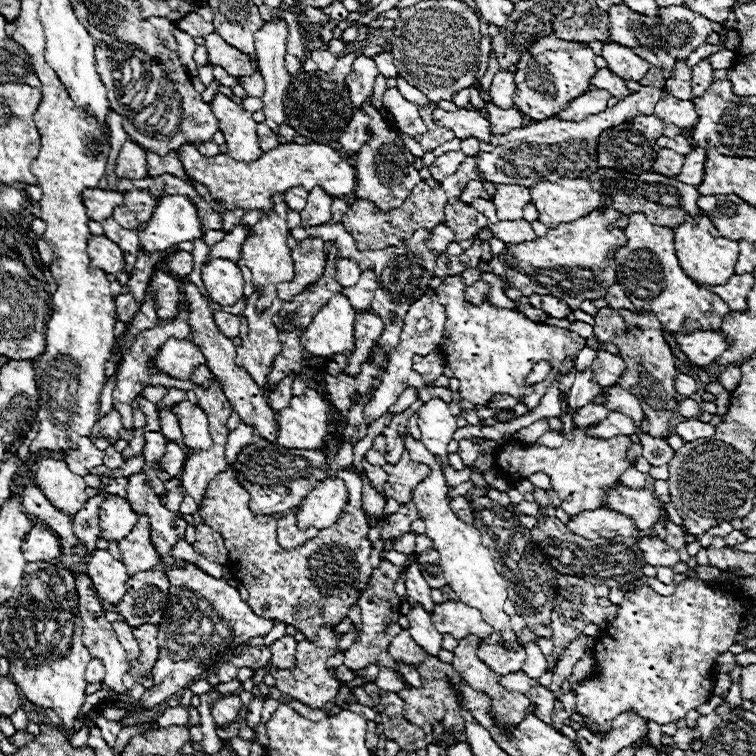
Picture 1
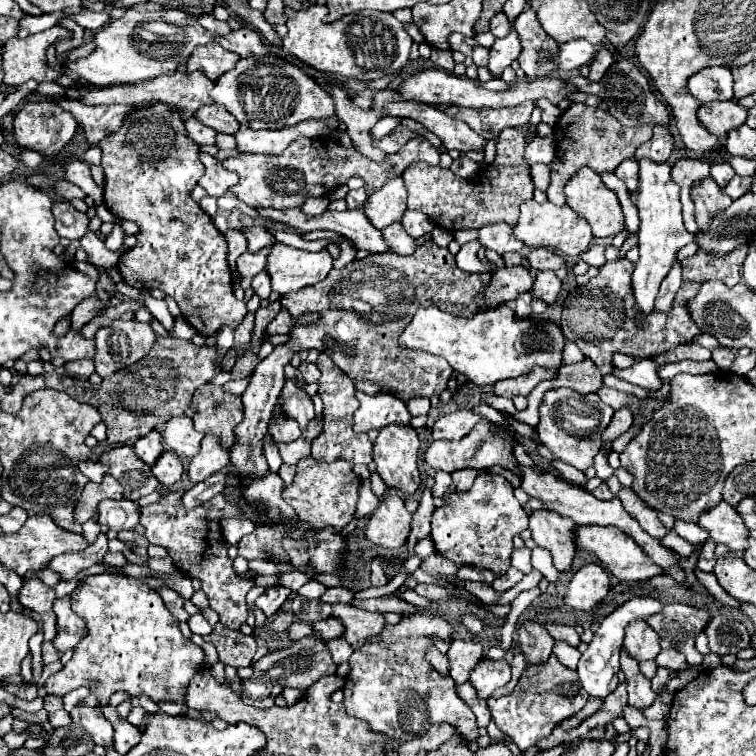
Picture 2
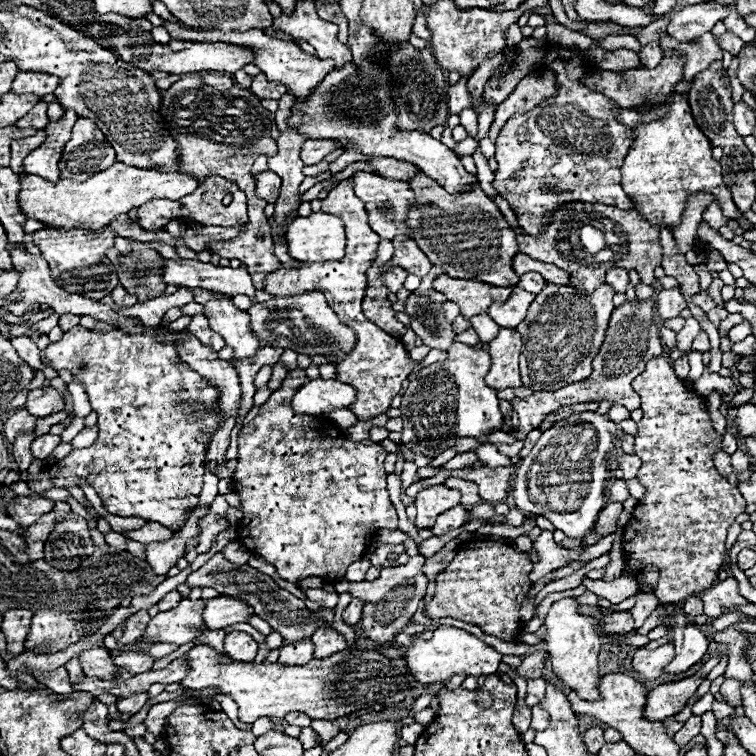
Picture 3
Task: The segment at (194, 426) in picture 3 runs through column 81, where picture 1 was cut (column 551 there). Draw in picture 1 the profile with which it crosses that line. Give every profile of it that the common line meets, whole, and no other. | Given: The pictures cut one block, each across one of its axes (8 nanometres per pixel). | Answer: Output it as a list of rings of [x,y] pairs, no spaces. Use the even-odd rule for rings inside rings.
[[[446,276],[442,278],[442,286],[436,288],[438,300],[448,316],[440,350],[446,366],[450,366],[460,380],[460,398],[474,404],[486,404],[494,394],[510,394],[522,398],[530,410],[536,408],[548,384],[556,378],[562,358],[576,356],[586,346],[586,340],[576,332],[532,322],[516,310],[496,308],[488,300],[480,306],[464,306],[464,288],[460,276]],[[540,360],[550,364],[550,374],[542,382],[526,386],[526,376],[532,370],[532,364]],[[576,428],[570,432],[560,448],[546,448],[546,446],[532,446],[524,448],[522,442],[510,442],[504,444],[498,450],[496,466],[498,470],[510,478],[512,482],[528,478],[534,472],[544,472],[550,476],[552,488],[556,492],[562,492],[562,508],[568,516],[576,516],[584,510],[604,508],[604,488],[618,482],[622,472],[632,466],[626,460],[626,448],[630,446],[630,438],[618,436],[618,438],[588,438],[584,436],[584,428]]]

